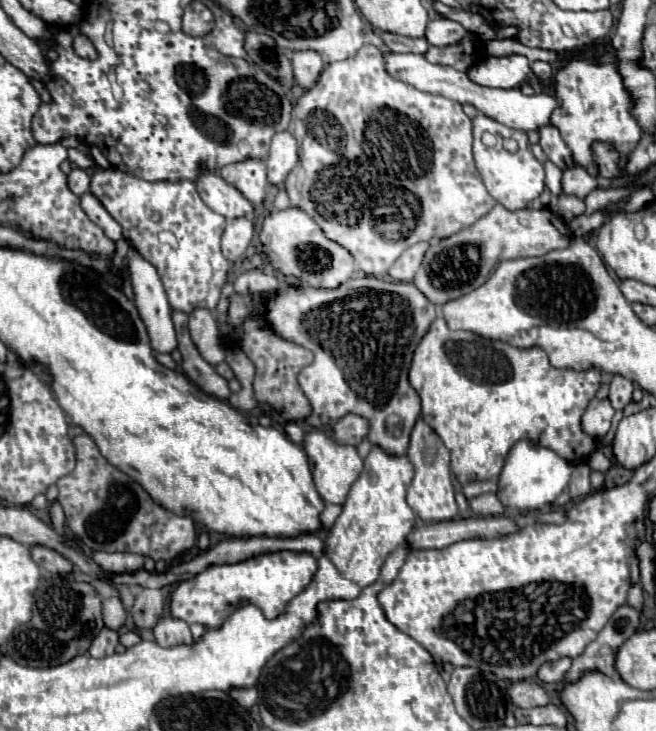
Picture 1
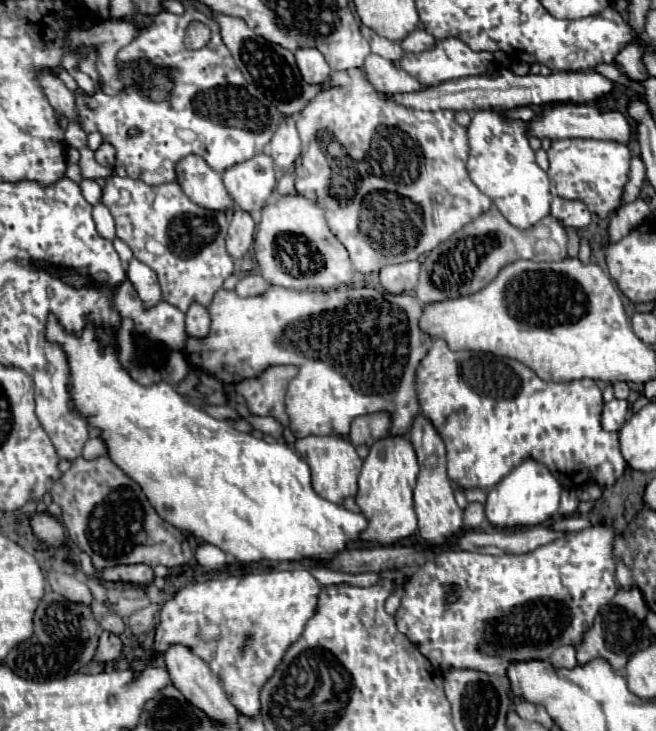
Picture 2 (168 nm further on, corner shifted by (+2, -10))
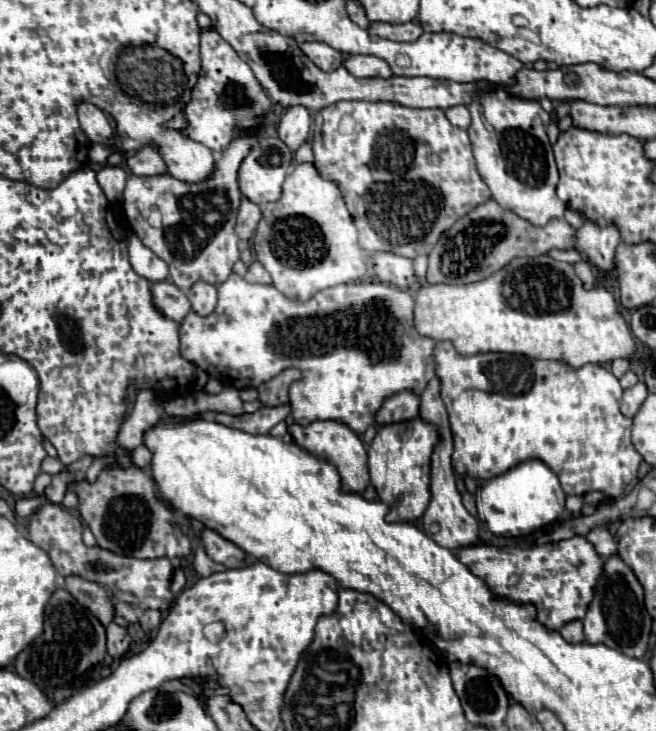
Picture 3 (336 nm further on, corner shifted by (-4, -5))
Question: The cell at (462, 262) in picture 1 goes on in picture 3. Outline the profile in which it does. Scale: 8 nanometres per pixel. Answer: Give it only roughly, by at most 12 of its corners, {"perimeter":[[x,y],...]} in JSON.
{"perimeter":[[494,199],[428,255],[428,283],[474,283],[514,257],[570,249],[574,227],[534,227]]}

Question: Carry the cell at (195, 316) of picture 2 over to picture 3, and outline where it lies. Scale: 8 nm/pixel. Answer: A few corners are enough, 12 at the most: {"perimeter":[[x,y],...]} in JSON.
{"perimeter":[[204,281],[188,289],[188,299],[198,315],[210,315],[218,293]]}

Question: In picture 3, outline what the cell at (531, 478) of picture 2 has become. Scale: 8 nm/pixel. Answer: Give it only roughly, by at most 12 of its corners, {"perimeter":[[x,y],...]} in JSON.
{"perimeter":[[530,459],[486,481],[476,509],[494,535],[552,525],[566,495]]}

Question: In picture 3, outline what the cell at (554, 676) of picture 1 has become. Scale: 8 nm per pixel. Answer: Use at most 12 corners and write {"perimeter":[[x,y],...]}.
{"perimeter":[[570,621],[560,629],[570,643],[582,643],[582,621]]}

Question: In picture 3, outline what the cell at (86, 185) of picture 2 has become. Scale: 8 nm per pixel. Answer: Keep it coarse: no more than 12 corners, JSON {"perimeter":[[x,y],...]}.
{"perimeter":[[106,165],[98,183],[108,201],[122,201],[128,169]]}

